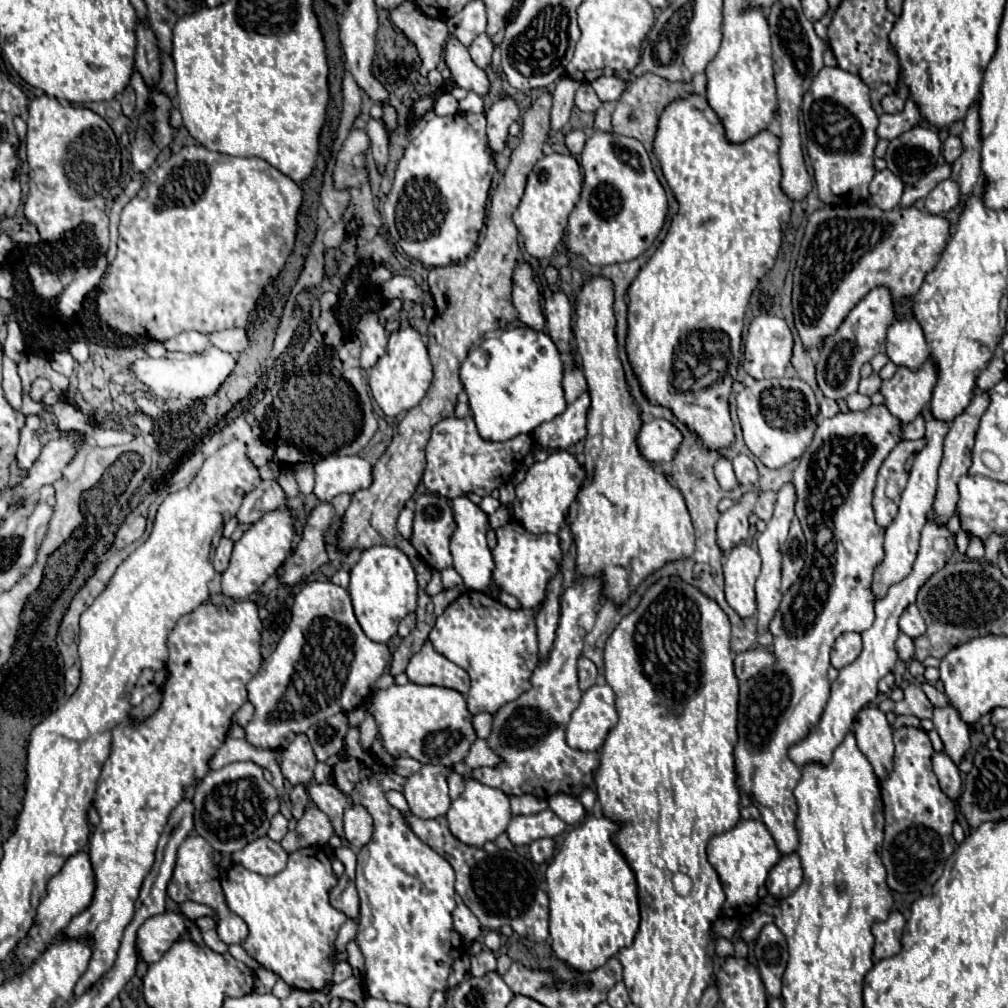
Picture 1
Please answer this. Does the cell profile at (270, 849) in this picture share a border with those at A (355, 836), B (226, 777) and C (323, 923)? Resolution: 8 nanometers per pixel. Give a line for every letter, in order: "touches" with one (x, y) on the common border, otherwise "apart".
A: apart
B: touches (249, 843)
C: touches (260, 873)

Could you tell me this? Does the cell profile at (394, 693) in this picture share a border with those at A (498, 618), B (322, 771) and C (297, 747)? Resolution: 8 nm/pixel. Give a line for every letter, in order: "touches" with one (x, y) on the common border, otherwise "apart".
A: touches (467, 706)
B: apart
C: apart

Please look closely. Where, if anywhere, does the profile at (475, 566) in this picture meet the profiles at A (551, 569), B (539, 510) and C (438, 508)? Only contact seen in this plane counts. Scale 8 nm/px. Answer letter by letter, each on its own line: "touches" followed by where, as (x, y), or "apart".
A: touches (493, 568)
B: apart
C: touches (452, 533)

